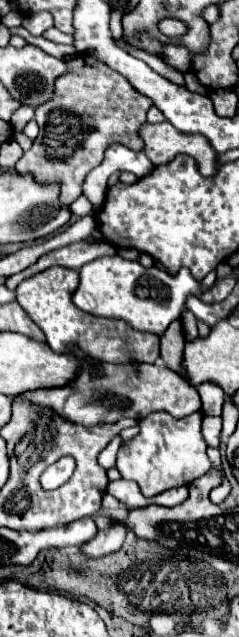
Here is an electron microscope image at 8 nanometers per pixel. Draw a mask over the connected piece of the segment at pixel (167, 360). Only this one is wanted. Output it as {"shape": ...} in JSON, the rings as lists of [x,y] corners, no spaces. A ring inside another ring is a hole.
{"shape":[[[174,320],[168,326],[168,330],[160,336],[160,358],[168,368],[182,372],[182,350],[184,350],[182,322]]]}

